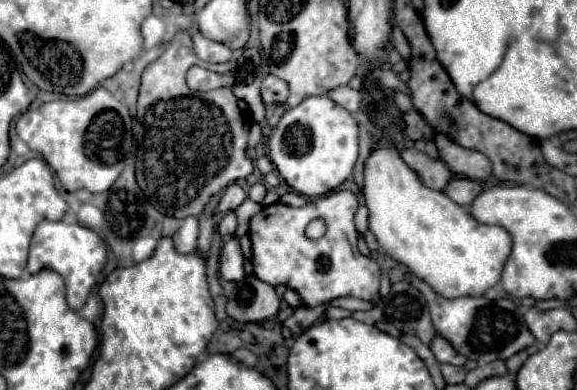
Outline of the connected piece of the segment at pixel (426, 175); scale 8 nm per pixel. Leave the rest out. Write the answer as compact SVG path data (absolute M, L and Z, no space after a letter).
M415 148L401 150L399 156L405 160L405 164L413 172L417 172L417 176L423 180L423 184L433 190L441 190L443 184L447 184L447 180L451 178L449 168L441 160L431 160L429 156L425 156L423 152L419 152Z

